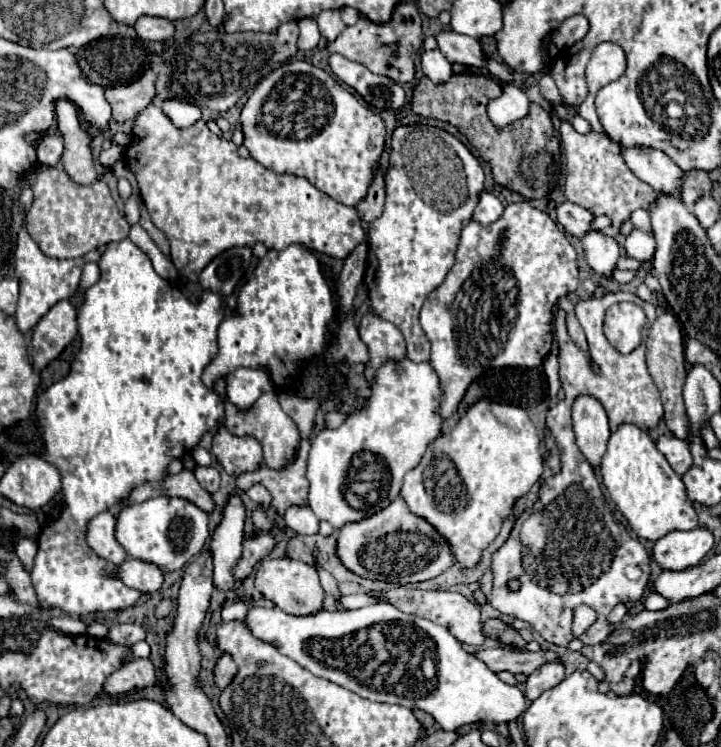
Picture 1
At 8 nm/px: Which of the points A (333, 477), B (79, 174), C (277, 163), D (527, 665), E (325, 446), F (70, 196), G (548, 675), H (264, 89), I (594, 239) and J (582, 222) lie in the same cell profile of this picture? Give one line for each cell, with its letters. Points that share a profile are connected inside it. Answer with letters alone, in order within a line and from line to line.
A E
B
C H
D
F
G
I
J

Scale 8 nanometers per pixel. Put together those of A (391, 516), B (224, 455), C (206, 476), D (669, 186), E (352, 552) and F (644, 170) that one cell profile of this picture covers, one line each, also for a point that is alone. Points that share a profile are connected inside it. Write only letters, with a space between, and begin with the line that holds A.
A E
B
C
D F

